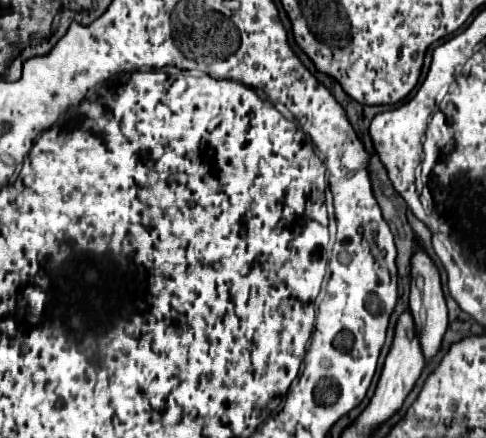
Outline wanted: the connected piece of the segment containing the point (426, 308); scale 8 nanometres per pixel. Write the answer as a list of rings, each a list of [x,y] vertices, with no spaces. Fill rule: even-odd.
[[[418,251],[412,257],[410,313],[412,313],[414,323],[416,323],[416,331],[418,331],[418,339],[420,339],[420,345],[422,345],[424,359],[432,361],[436,357],[436,353],[440,351],[444,333],[448,329],[448,309],[446,309],[446,301],[444,301],[444,293],[442,293],[442,285],[440,285],[440,273],[434,267],[432,259],[424,251]]]

